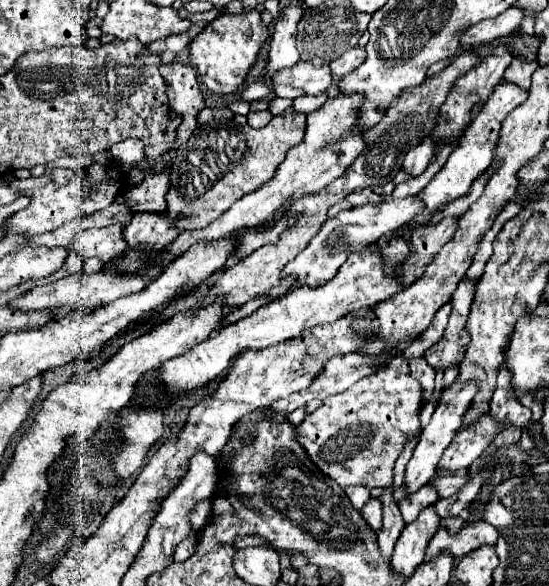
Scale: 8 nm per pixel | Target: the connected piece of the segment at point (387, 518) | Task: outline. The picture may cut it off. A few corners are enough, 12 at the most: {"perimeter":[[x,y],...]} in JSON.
{"perimeter":[[393,487],[383,489],[383,555],[393,547],[405,527]]}

